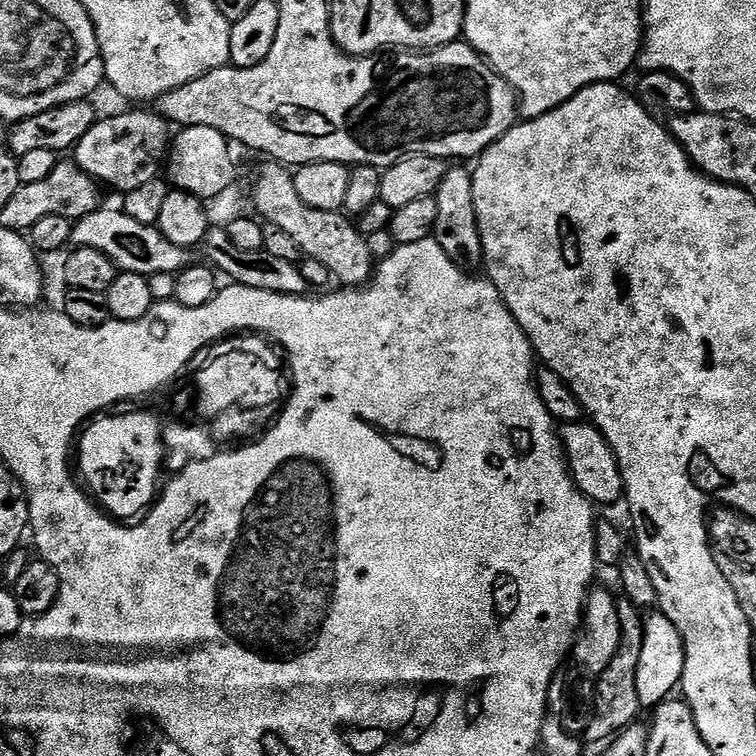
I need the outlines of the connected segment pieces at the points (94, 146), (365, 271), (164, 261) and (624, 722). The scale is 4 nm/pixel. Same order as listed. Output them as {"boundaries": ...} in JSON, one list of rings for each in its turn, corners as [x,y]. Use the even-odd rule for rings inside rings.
{"boundaries":[[[[155,111],[120,112],[117,116],[97,119],[95,126],[77,142],[74,163],[101,185],[109,184],[120,194],[138,190],[145,182],[161,175],[162,165],[169,153],[170,125]],[[76,155],[76,156],[75,156]]],[[[267,161],[258,170],[254,184],[254,204],[257,215],[265,223],[277,226],[298,243],[305,257],[317,258],[328,270],[333,279],[343,287],[363,287],[371,279],[374,261],[370,254],[368,241],[359,232],[359,227],[340,212],[314,210],[298,195],[294,187],[293,173],[282,164]]],[[[108,206],[101,207],[99,212],[86,214],[86,218],[75,221],[72,225],[72,244],[76,248],[97,248],[106,258],[115,262],[122,272],[133,272],[150,277],[154,274],[173,274],[187,268],[190,263],[189,249],[170,242],[160,233],[159,227],[134,222],[122,210],[111,212]]],[[[621,611],[619,613],[620,643],[609,666],[605,668],[600,677],[597,677],[595,701],[586,731],[587,739],[589,737],[592,740],[611,741],[617,732],[627,728],[639,717],[636,715],[642,712],[635,686],[635,671],[638,669],[638,654],[642,646],[643,626],[641,617],[636,617],[637,613],[632,612]]]]}

